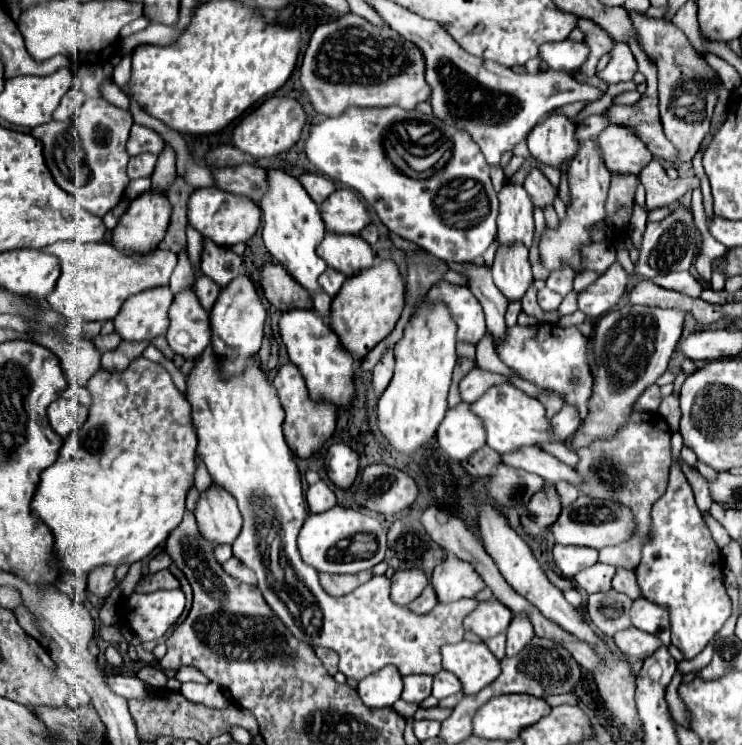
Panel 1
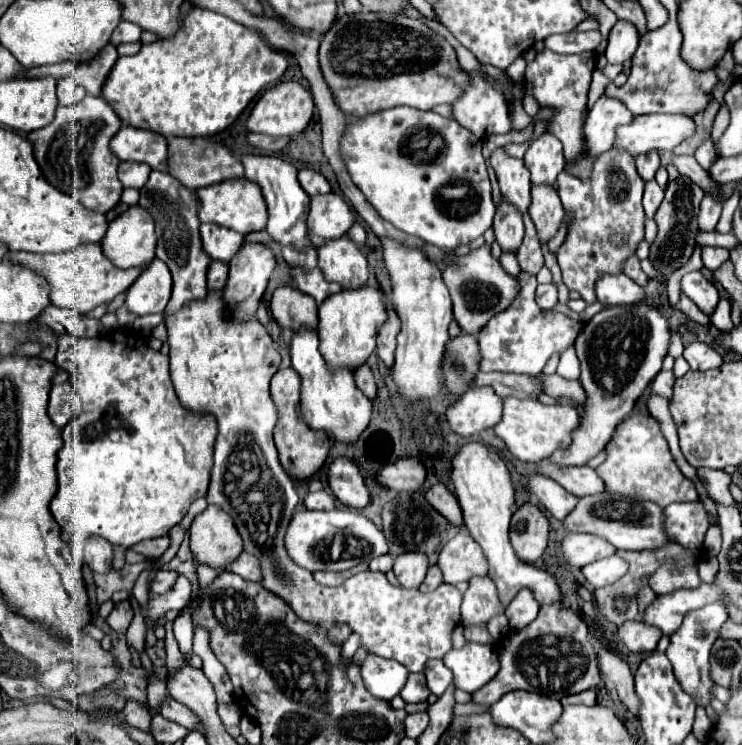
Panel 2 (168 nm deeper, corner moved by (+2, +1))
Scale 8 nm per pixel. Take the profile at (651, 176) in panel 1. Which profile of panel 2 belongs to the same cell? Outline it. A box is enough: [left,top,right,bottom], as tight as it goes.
[635,151,659,181]

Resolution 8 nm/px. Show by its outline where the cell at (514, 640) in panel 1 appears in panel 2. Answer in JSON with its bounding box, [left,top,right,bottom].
[505,587,539,629]

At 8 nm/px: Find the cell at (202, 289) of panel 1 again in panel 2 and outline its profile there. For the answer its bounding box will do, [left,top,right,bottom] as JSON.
[207,261,229,289]

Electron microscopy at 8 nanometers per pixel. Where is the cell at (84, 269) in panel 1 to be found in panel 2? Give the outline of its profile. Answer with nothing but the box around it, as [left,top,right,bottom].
[7,243,143,313]

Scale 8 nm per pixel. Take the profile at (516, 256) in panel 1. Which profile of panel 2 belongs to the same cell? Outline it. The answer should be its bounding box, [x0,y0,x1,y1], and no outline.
[493,197,523,251]

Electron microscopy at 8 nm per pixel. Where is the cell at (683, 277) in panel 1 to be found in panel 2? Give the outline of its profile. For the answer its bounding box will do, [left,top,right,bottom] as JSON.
[681,271,721,315]

